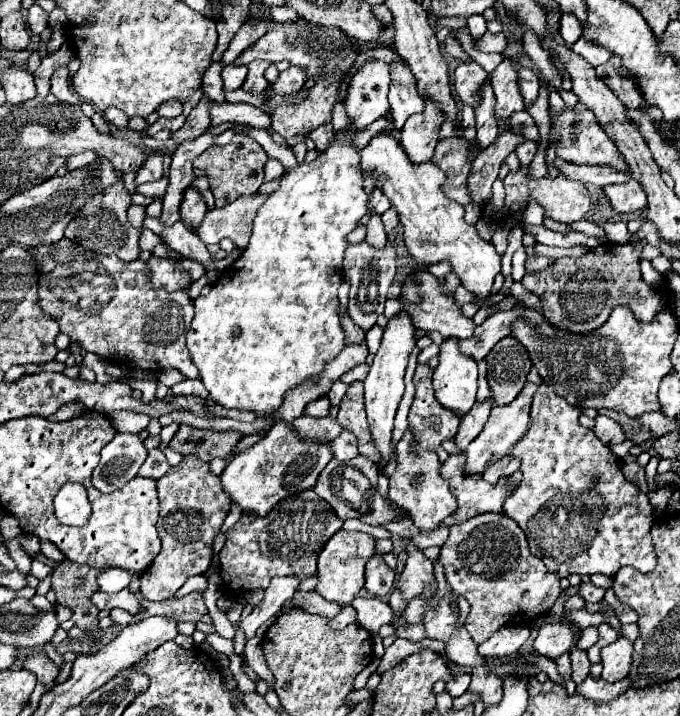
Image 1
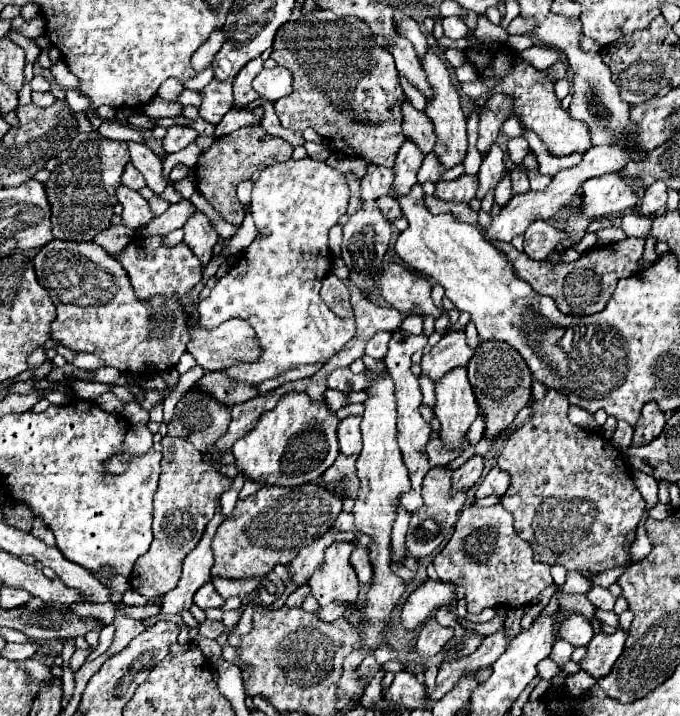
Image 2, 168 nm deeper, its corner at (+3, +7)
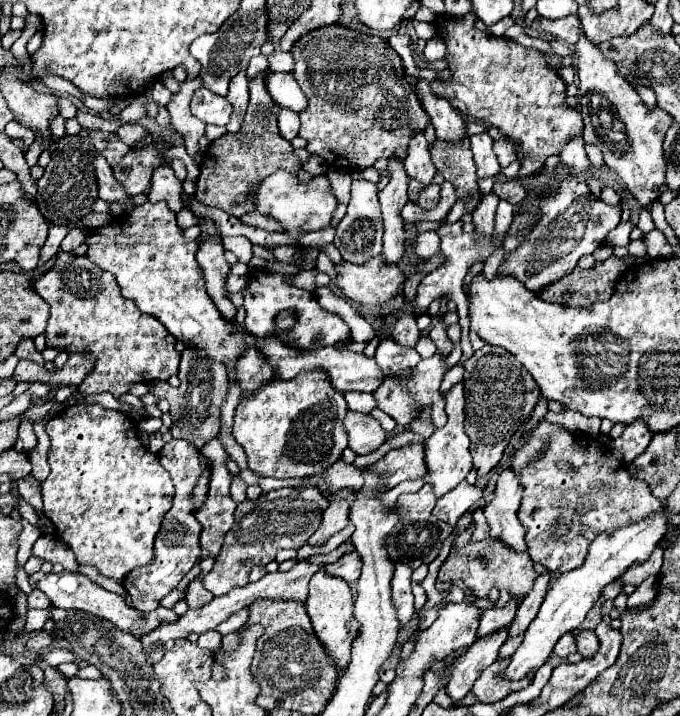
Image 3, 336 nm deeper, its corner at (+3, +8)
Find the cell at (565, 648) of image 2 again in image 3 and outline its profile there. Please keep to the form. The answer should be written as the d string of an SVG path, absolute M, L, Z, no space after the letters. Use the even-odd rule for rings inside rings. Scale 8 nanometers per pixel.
M570 631L570 633L564 633L560 639L558 639L558 643L556 643L556 647L554 647L554 653L558 655L558 657L568 657L570 653L574 653L576 651L576 637L574 637L574 633Z

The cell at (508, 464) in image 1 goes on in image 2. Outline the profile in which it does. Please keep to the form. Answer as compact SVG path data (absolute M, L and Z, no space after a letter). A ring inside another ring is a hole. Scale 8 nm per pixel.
M494 466L486 476L484 480L480 482L478 490L476 490L476 498L484 498L488 494L498 494L502 496L506 490L508 490L508 484L510 484L510 476L506 476L504 470L500 470L498 466Z

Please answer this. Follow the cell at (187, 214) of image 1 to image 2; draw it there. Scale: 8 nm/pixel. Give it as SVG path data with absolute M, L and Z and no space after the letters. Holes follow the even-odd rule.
M194 210L194 214L184 224L184 242L190 246L190 250L200 258L200 262L206 266L212 258L212 248L218 242L218 234L212 228L210 220L204 212Z

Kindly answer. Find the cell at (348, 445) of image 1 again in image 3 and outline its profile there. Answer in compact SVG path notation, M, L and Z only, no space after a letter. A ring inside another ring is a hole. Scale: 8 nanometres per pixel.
M348 411L344 427L348 431L348 447L358 455L372 453L386 441L386 431L372 415Z

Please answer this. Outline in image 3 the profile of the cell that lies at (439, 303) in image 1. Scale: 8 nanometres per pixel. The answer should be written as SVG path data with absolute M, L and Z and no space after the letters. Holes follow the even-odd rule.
M380 255L362 265L340 261L334 263L334 269L334 285L344 293L344 297L362 305L378 305L394 299L404 283L404 273L398 267L384 267Z

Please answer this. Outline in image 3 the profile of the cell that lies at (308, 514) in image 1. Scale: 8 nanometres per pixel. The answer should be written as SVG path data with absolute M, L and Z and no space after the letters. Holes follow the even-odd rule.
M276 489L262 493L256 501L244 501L234 511L234 525L224 537L224 545L216 557L216 563L208 575L204 575L202 585L214 595L226 595L234 587L244 587L248 583L250 569L254 565L268 565L276 559L280 549L300 549L308 537L320 527L320 519L328 507L328 501L320 491L304 489Z

